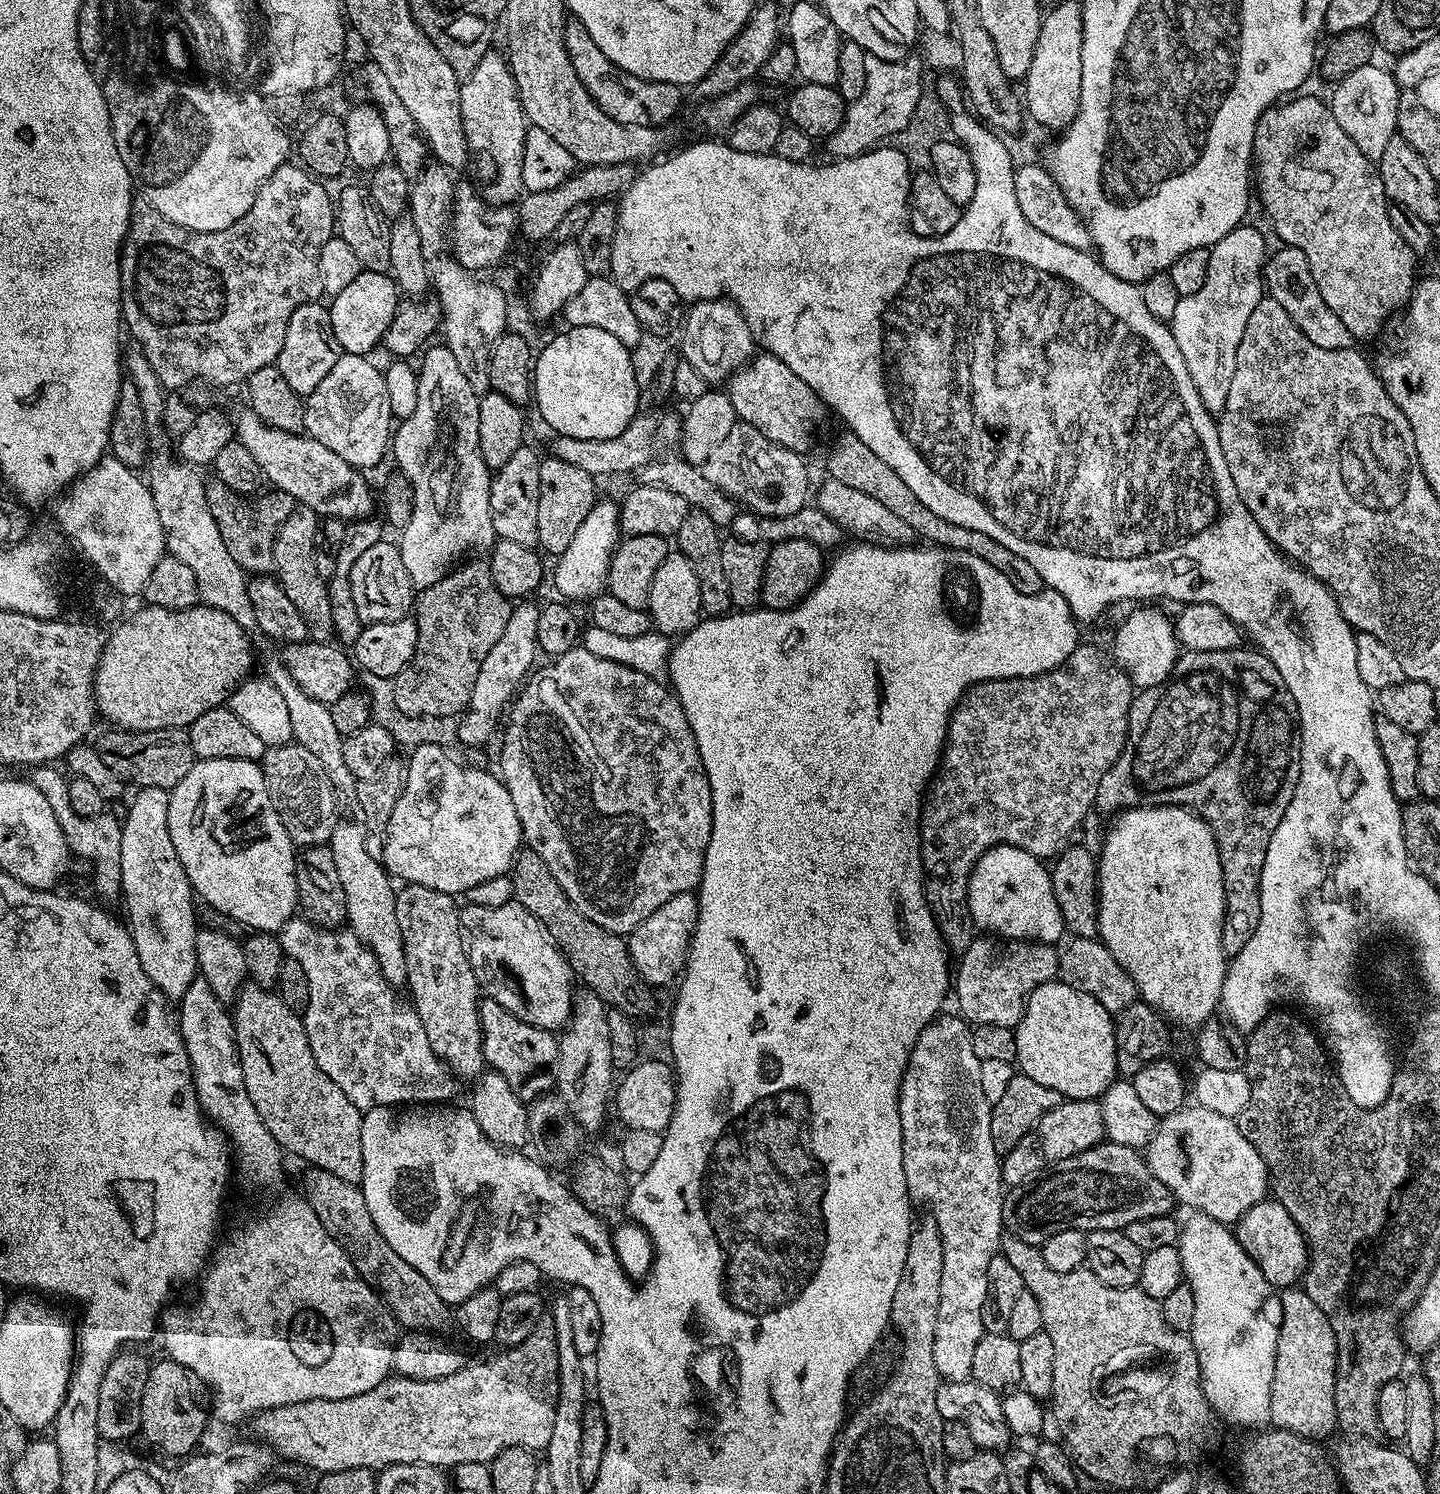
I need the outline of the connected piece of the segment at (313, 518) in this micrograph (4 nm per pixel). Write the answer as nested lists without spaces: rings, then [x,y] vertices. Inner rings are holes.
[[[298,506],[290,514],[274,536],[274,558],[272,567],[274,578],[286,590],[286,598],[302,614],[308,623],[308,635],[315,643],[327,644],[333,639],[332,619],[330,618],[330,598],[325,580],[318,574],[316,565],[316,537],[318,517],[314,510]]]

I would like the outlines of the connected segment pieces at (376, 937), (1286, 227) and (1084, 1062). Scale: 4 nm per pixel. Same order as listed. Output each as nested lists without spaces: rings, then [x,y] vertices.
[[[341,819],[334,826],[334,834],[330,847],[334,854],[334,866],[338,866],[338,878],[342,882],[342,890],[346,890],[347,923],[351,931],[374,954],[378,966],[388,983],[400,986],[408,979],[406,958],[402,946],[402,930],[398,930],[396,917],[396,892],[392,888],[393,881],[384,870],[381,861],[370,858],[366,838],[368,831],[363,823]]]
[[[1299,96],[1285,99],[1260,115],[1252,147],[1254,180],[1260,183],[1260,204],[1273,230],[1284,239],[1281,241],[1306,254],[1310,274],[1314,274],[1326,306],[1346,322],[1346,330],[1350,330],[1352,337],[1364,340],[1383,326],[1391,312],[1399,313],[1407,305],[1418,283],[1418,257],[1406,246],[1402,234],[1394,230],[1394,222],[1390,222],[1390,201],[1382,186],[1379,167],[1350,142],[1325,101],[1323,104],[1312,96]]]
[[[1053,982],[1043,984],[1034,990],[1024,1007],[1020,1023],[1014,1029],[1016,1033],[1016,1059],[1019,1071],[1025,1076],[1058,1090],[1061,1097],[1069,1100],[1096,1100],[1117,1079],[1116,1072],[1116,1026],[1113,1013],[1106,1011],[1101,1004],[1094,1002],[1090,994],[1074,990],[1069,984]]]

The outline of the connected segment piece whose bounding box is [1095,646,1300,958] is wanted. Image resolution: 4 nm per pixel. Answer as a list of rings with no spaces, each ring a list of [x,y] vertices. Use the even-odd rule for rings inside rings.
[[[1241,646],[1230,650],[1206,650],[1195,653],[1196,664],[1191,664],[1187,658],[1177,660],[1176,667],[1172,669],[1171,679],[1167,684],[1159,684],[1153,688],[1146,688],[1135,693],[1130,706],[1130,718],[1128,719],[1128,737],[1124,743],[1122,754],[1106,774],[1102,774],[1102,782],[1098,782],[1098,794],[1095,807],[1104,812],[1119,814],[1130,808],[1167,808],[1169,806],[1183,806],[1189,812],[1195,812],[1197,816],[1212,827],[1216,836],[1218,854],[1222,862],[1222,874],[1224,875],[1224,929],[1222,930],[1222,946],[1225,957],[1231,958],[1254,938],[1254,930],[1258,930],[1258,918],[1262,914],[1260,905],[1260,875],[1266,858],[1266,850],[1278,822],[1282,822],[1286,806],[1290,806],[1290,798],[1294,798],[1294,790],[1300,781],[1300,715],[1296,709],[1294,698],[1282,682],[1282,674],[1266,658],[1263,652],[1253,650],[1251,647]]]

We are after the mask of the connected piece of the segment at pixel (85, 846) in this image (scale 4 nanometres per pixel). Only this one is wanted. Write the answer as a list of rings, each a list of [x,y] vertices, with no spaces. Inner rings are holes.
[[[36,766],[31,769],[30,782],[50,802],[50,810],[58,818],[58,826],[62,826],[62,834],[68,843],[69,853],[73,857],[81,856],[84,860],[92,860],[92,884],[96,892],[101,896],[99,899],[116,900],[121,899],[120,891],[120,851],[122,850],[122,824],[109,814],[98,816],[83,816],[77,814],[70,807],[68,797],[68,780],[65,773],[59,772],[56,766]]]

